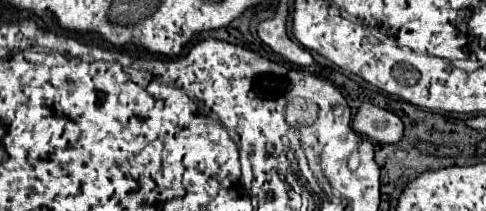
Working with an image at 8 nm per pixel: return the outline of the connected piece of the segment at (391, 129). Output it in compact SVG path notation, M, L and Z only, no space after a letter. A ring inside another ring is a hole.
M361 103L353 119L353 129L385 145L397 145L405 133L403 121L395 113L373 103Z

